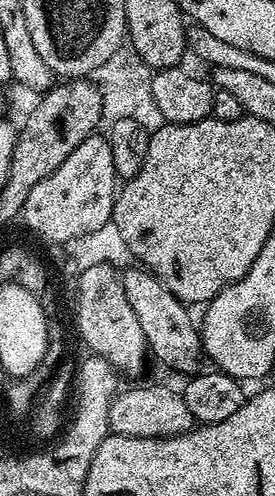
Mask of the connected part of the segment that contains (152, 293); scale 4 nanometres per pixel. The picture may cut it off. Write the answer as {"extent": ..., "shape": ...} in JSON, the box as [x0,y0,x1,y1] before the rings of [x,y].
{"extent":[120,266,202,373],"shape":[[[143,266],[124,268],[120,281],[126,302],[130,302],[130,310],[134,310],[134,315],[142,326],[142,334],[146,334],[148,351],[154,360],[176,372],[195,373],[201,367],[202,345],[197,321],[192,321],[192,316],[188,313],[191,311],[177,296],[170,294],[170,290],[166,290],[157,276]]]}

